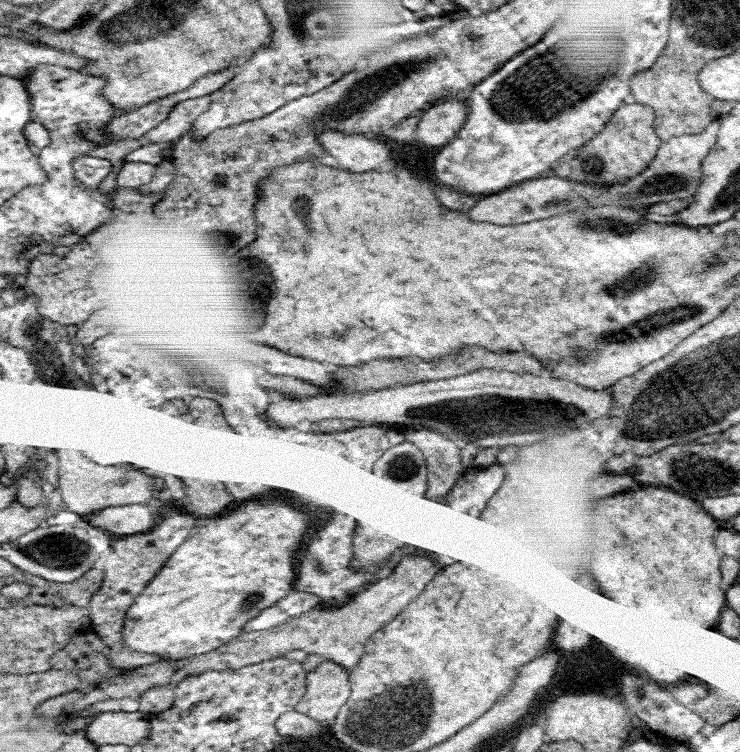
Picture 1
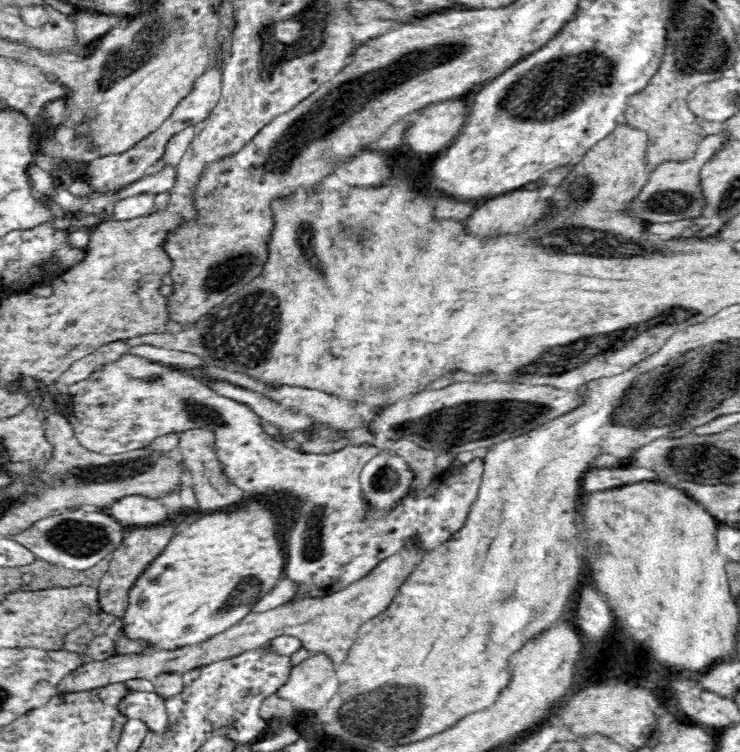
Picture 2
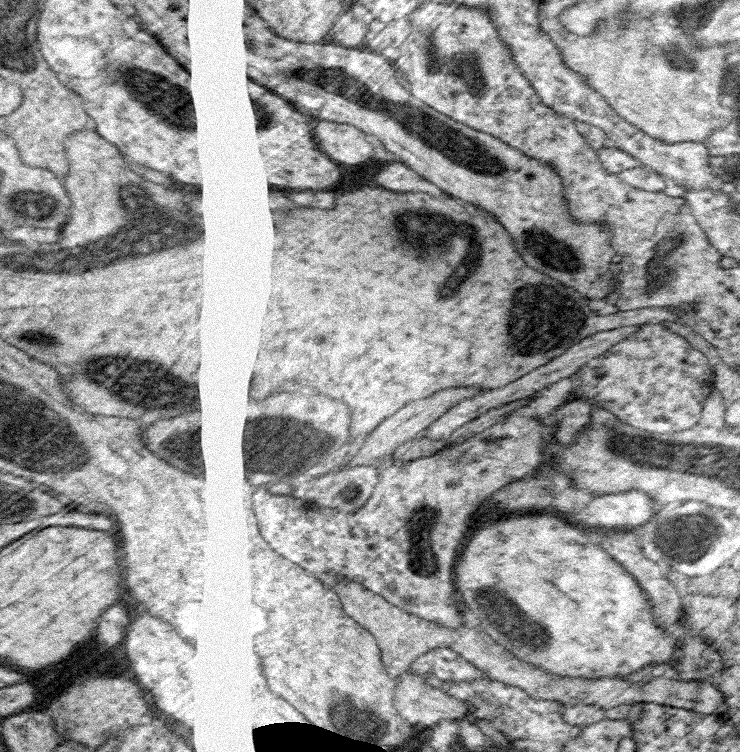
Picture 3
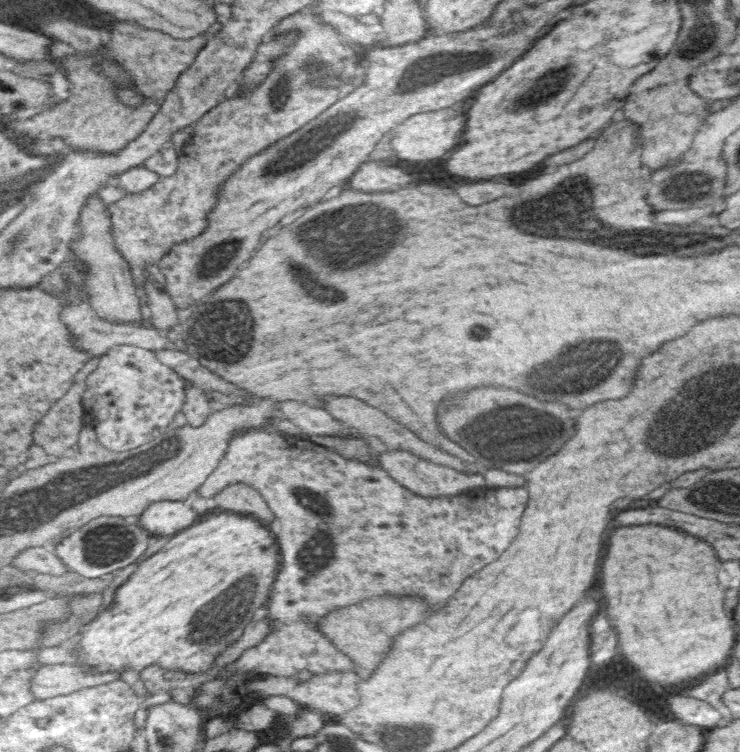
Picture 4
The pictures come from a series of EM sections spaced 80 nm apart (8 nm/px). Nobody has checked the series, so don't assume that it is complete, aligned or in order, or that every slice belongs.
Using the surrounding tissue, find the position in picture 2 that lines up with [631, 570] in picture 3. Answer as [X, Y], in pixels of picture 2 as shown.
[136, 565]

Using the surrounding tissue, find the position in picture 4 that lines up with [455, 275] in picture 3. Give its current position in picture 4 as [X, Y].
[311, 276]

